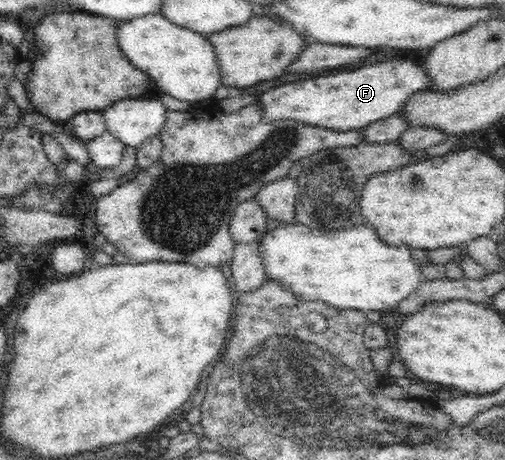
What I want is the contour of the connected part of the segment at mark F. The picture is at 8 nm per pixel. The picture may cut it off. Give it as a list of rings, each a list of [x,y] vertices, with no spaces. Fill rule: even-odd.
[[[403,57],[376,60],[371,65],[364,65],[354,70],[348,70],[328,76],[308,76],[307,79],[285,83],[282,86],[273,87],[258,96],[258,104],[263,105],[263,121],[271,122],[291,119],[301,123],[311,124],[321,128],[329,128],[334,131],[359,131],[368,124],[377,120],[383,120],[387,116],[399,113],[399,110],[407,104],[407,100],[415,94],[431,86],[431,77],[425,73],[423,65],[419,62]]]

